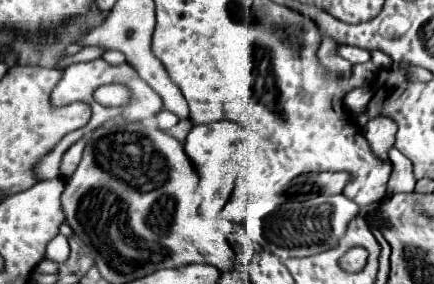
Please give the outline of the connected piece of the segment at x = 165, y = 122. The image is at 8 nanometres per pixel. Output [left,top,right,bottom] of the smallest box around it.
[157,111,179,131]

